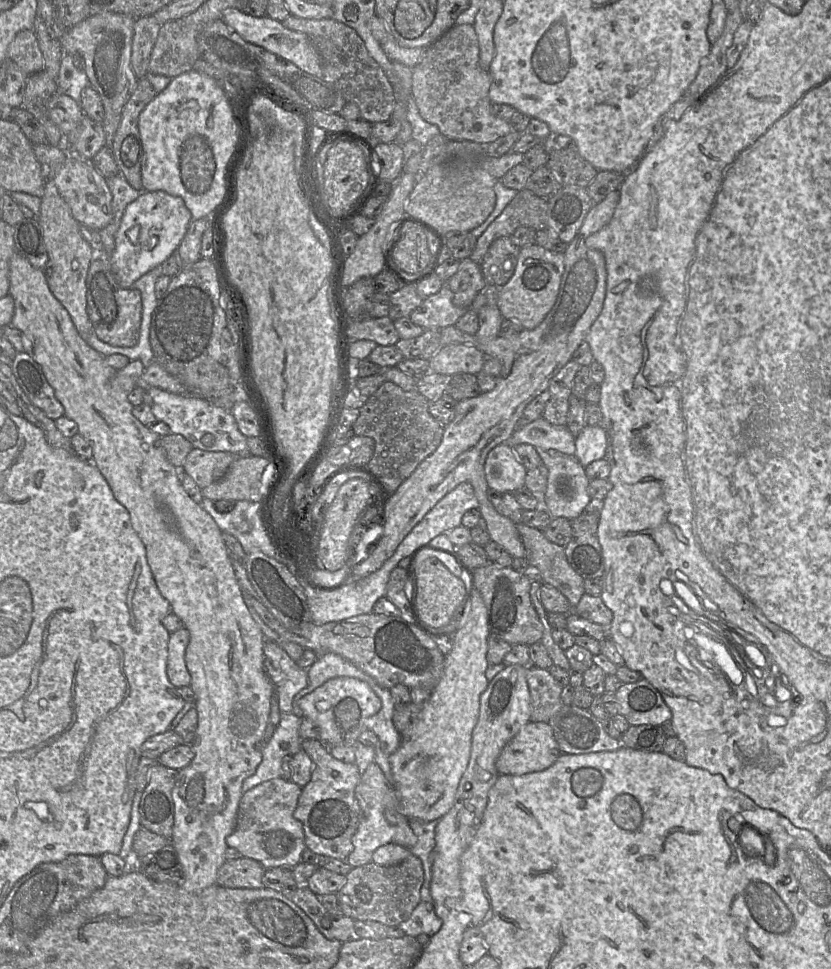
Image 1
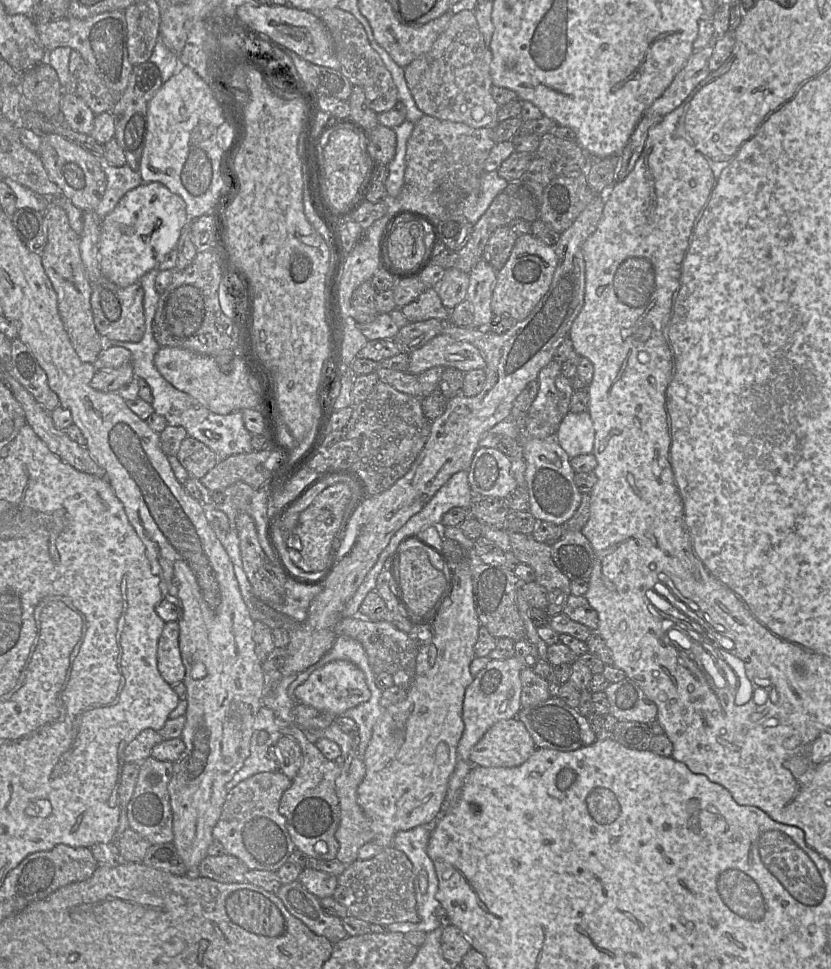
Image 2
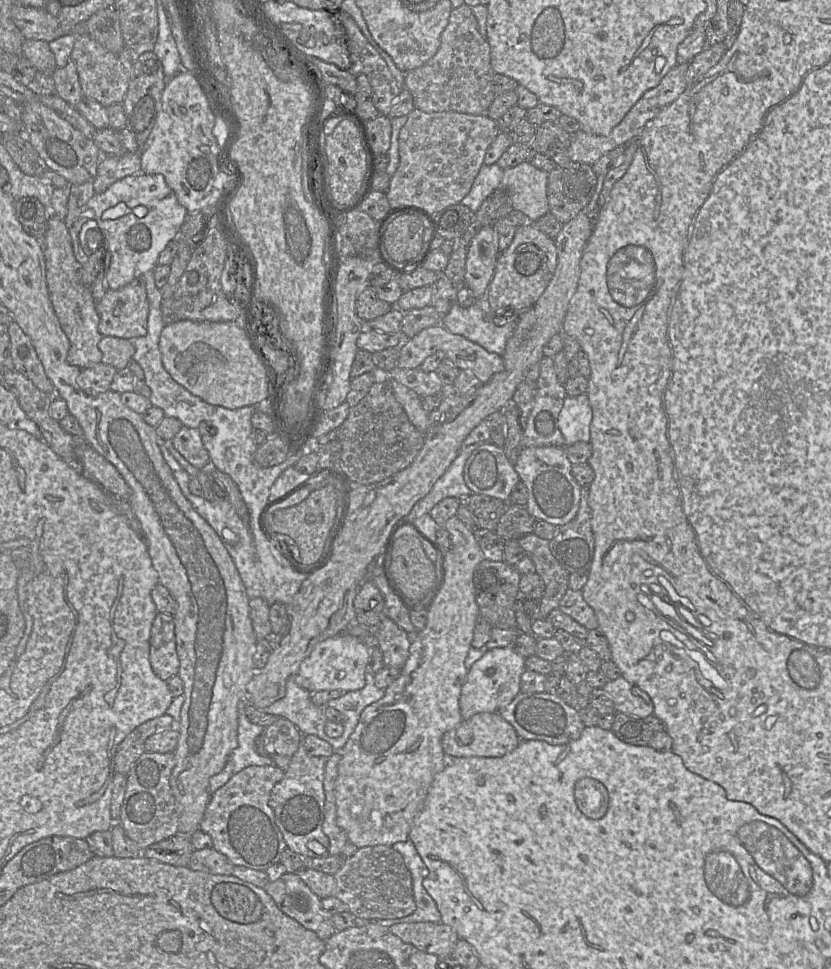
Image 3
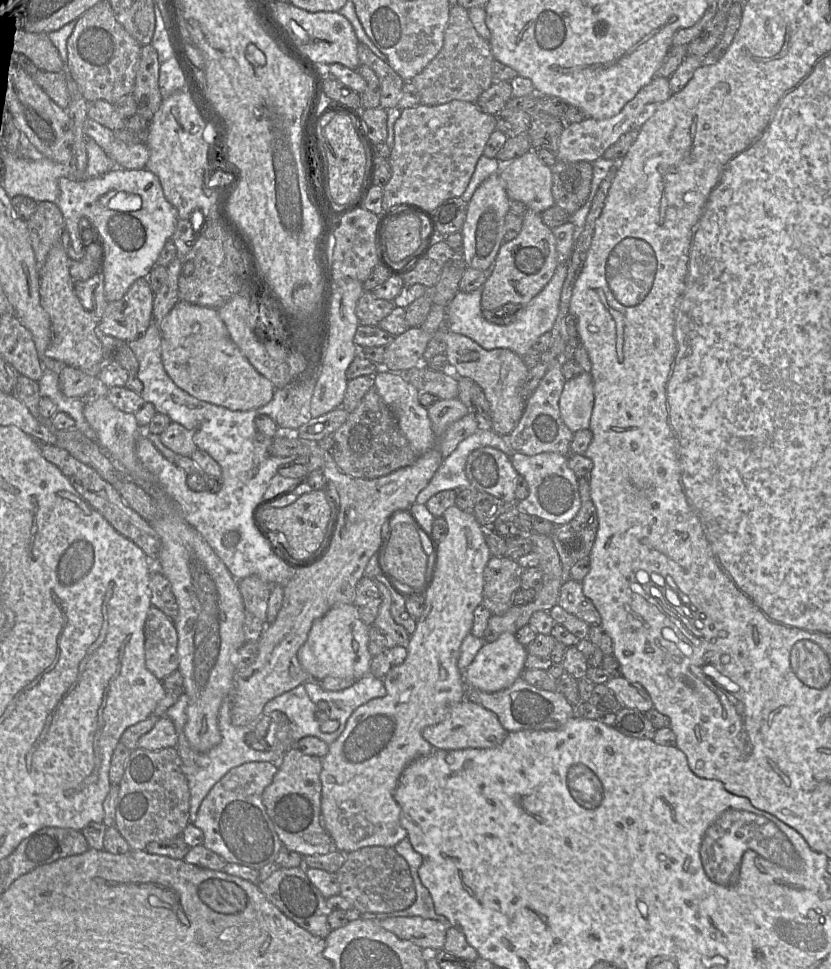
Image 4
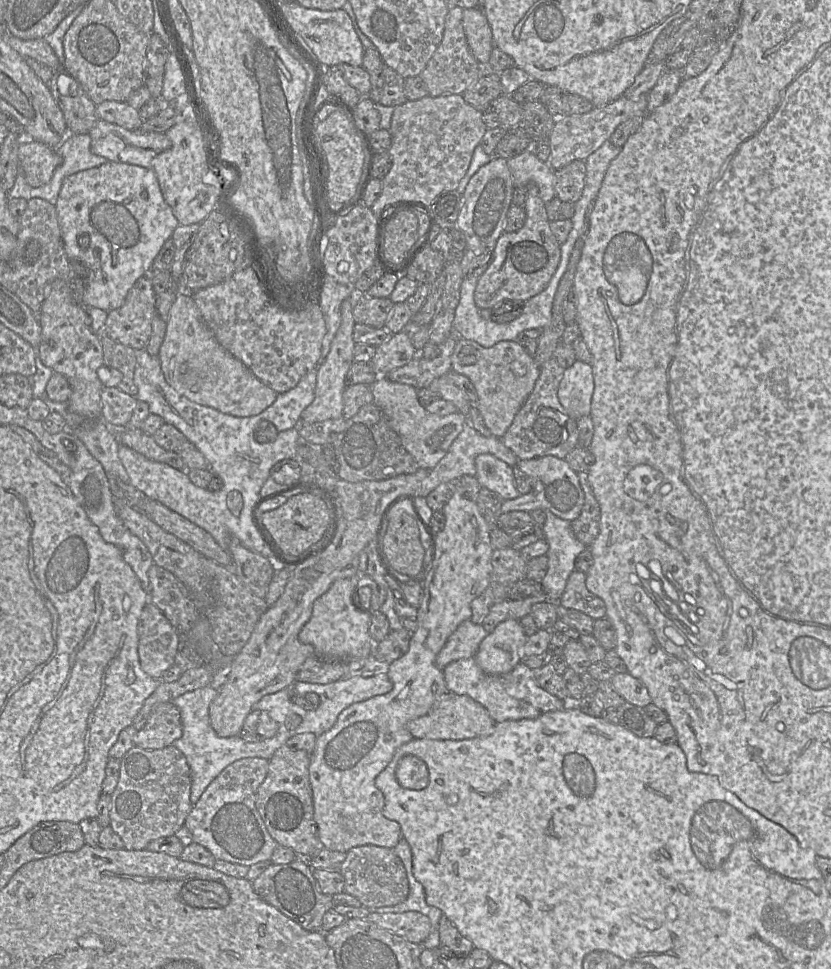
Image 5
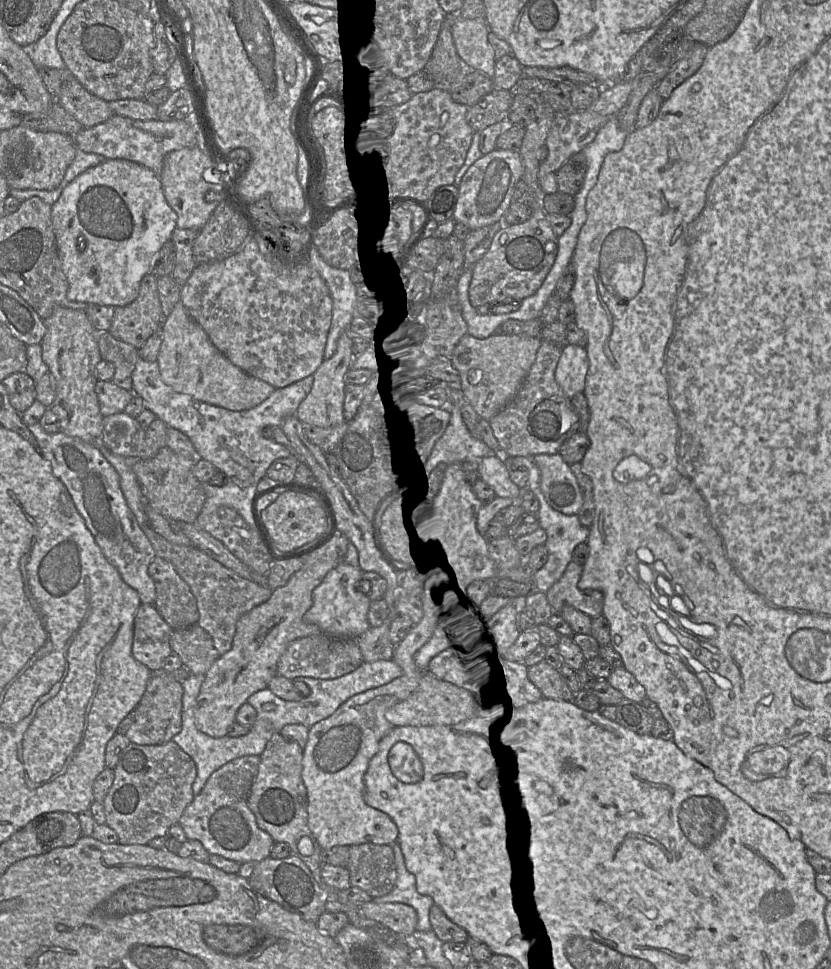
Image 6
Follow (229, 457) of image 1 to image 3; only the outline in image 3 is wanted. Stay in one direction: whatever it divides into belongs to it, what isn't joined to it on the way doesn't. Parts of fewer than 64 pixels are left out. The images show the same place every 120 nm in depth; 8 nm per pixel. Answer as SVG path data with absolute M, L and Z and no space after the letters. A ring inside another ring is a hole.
M183 426L173 437L171 446L195 468L207 470L211 467L209 453L203 446L198 428Z

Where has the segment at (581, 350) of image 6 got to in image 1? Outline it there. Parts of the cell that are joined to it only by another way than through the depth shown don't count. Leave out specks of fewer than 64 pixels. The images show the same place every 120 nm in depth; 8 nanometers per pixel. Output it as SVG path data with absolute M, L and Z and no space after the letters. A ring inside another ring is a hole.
M586 426L575 438L575 454L583 468L605 458L606 433L601 426Z

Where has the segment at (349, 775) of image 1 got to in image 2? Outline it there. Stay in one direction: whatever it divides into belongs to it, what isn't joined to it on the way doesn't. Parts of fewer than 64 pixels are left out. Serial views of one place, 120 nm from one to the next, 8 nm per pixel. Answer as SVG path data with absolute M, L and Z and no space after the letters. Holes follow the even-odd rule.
M276 719L276 723L283 735L289 735L297 740L302 752L302 764L290 787L281 797L279 812L286 819L286 827L296 850L312 859L334 860L339 849L335 833L340 823L340 803L335 782L341 768L335 761L326 759L296 723L288 723L281 719ZM318 841L327 844L327 853L319 854L315 851L314 846Z

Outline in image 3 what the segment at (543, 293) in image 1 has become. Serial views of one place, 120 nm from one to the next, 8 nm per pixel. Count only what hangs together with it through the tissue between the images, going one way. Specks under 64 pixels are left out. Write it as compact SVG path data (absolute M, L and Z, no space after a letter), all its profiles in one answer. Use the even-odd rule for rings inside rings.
M534 222L516 228L511 244L498 255L493 277L484 298L484 305L488 312L495 312L502 308L511 308L520 313L531 308L545 291L552 279L557 266L557 250L552 238L540 231Z

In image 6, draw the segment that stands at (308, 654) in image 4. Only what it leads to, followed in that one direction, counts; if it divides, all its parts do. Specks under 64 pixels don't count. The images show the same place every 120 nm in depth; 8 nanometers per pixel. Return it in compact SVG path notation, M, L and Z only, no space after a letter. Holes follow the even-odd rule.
M345 562L331 569L323 581L313 590L312 605L303 616L303 621L315 624L322 633L334 638L358 638L369 627L367 613L369 598L356 589L363 571Z

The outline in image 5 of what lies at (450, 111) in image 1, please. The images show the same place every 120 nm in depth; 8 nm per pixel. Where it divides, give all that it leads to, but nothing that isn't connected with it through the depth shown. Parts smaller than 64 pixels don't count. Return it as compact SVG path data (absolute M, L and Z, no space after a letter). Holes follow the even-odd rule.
M449 7L445 18L443 37L428 61L426 67L419 76L427 86L430 96L441 96L462 93L474 84L485 72L485 66L481 65L473 56L465 36L462 23L463 8Z

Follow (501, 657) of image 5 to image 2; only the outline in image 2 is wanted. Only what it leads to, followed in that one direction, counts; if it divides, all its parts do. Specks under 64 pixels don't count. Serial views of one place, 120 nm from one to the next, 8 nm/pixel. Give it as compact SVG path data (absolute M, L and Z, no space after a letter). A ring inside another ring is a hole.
M516 656L503 660L490 660L466 688L462 712L464 731L457 749L457 764L449 779L447 794L442 804L442 813L447 813L460 797L465 780L474 766L470 762L472 748L496 722L515 718L522 708L520 678L524 668Z

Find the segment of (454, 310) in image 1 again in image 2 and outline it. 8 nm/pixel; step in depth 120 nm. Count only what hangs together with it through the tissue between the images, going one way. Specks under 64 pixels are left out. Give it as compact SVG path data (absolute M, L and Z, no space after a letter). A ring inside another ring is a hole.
M436 288L426 290L413 302L400 309L408 322L420 322L428 319L448 321L450 311L442 304Z

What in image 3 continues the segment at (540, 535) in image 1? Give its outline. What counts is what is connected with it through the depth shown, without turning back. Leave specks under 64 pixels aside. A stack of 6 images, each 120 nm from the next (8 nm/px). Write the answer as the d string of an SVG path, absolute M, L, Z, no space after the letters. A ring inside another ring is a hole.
M530 533L519 538L518 542L544 581L545 592L540 599L539 613L540 618L547 618L551 611L559 607L562 597L569 589L570 573L552 554L550 541Z

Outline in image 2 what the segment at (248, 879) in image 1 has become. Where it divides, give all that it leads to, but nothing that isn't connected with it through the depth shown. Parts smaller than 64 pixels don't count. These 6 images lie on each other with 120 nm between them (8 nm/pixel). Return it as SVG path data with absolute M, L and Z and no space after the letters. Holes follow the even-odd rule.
M225 854L205 857L197 869L197 875L221 883L243 883L249 869L238 858Z

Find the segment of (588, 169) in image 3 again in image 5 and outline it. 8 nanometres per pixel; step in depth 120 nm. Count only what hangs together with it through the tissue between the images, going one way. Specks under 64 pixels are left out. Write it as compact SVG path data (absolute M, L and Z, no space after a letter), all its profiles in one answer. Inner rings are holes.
M575 160L555 171L556 197L562 201L576 203L582 196L586 180L586 164Z

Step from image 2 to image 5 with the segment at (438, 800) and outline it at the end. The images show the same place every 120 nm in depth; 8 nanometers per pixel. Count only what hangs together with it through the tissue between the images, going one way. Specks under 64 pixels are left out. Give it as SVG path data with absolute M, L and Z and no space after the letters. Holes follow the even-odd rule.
M457 485L442 513L445 525L435 535L434 559L420 578L423 597L417 608L417 629L411 634L408 651L394 660L387 671L393 683L392 690L345 708L333 727L317 736L315 749L310 755L309 778L313 792L314 820L318 837L327 850L347 853L353 847L364 845L394 848L402 838L400 824L383 814L385 798L376 787L375 779L389 764L396 750L414 738L407 729L407 723L426 715L435 701L448 691L443 671L435 664L436 656L457 627L471 618L471 602L489 587L493 548L488 523L476 502L463 497Z

